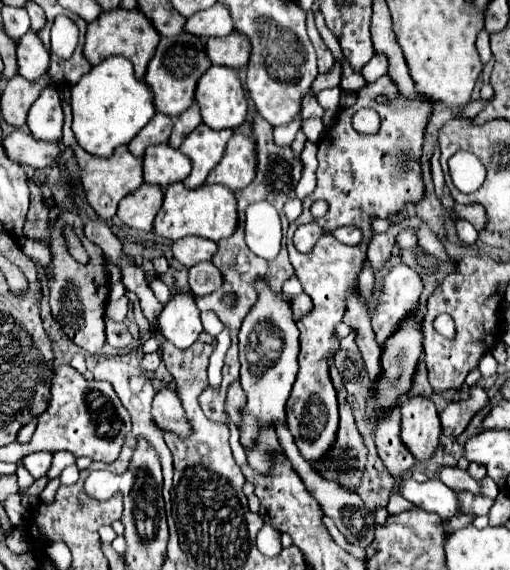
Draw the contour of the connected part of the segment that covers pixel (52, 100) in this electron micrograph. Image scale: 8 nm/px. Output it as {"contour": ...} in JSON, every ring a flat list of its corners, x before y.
{"contour":[[46,89,32,105,26,121,30,133,42,141,58,141,62,137,64,113,56,89]]}

